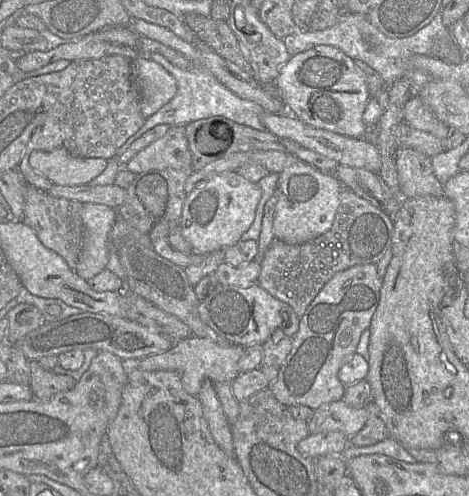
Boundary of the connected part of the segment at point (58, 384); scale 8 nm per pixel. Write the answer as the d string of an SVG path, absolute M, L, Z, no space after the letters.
M30 360L29 367L30 388L37 400L48 400L58 392L72 389L77 383L71 376L59 375L52 370L44 369L36 360Z

